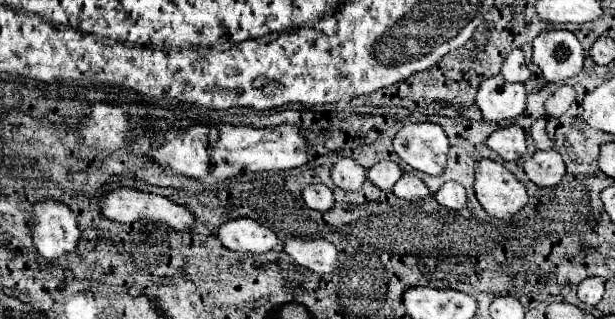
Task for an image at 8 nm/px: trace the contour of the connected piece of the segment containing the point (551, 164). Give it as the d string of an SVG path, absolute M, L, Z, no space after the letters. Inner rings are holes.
M538 149L530 159L524 161L524 171L532 183L540 187L554 187L564 177L564 161L554 149Z

